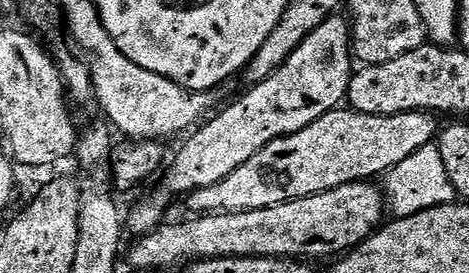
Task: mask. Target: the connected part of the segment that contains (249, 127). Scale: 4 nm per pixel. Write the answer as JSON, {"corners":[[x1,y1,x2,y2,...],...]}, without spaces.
{"corners":[[343,16,325,19,321,28,305,36,293,56,289,56,289,60,285,60,285,64,277,68,277,72,273,72,269,80,254,83,248,94,241,95,216,118,208,117,198,129,182,139,183,147,176,152,171,167,169,162,162,171,163,186,157,187,148,198,141,199,131,211,126,211,126,233,131,236,153,233,164,221,163,213,174,194,186,196,225,180,229,172,234,172,236,168,241,168,241,164,245,164,245,160,257,156,257,152,261,152,265,144,273,144,273,140,293,132,301,132,301,128,313,124,313,120,325,116,331,110,340,109,347,97,353,73,351,62,353,63,352,23]]}

